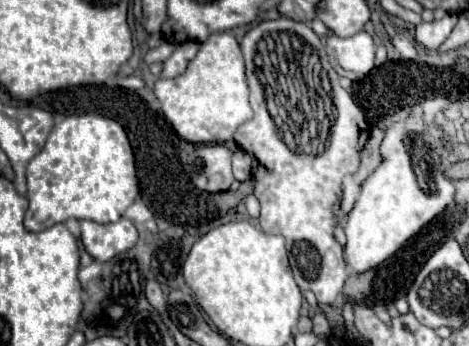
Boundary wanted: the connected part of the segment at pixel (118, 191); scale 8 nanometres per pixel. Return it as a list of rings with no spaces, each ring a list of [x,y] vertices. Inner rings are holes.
[[[99,113],[68,115],[53,127],[41,153],[27,165],[29,209],[25,227],[43,231],[71,217],[97,223],[119,221],[137,195],[135,157],[125,129],[115,119]]]

